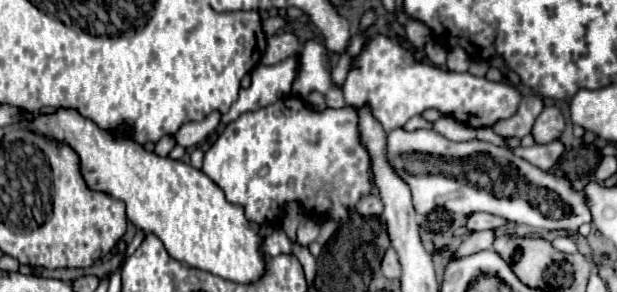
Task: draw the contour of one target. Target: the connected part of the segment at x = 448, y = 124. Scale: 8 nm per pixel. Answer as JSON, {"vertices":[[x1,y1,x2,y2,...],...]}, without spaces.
{"vertices":[[444,116,440,120,434,122,434,130,438,130,442,136,450,138,450,140,456,140,456,142,464,142,464,140,474,140,476,138,476,130,450,118,450,116]]}

